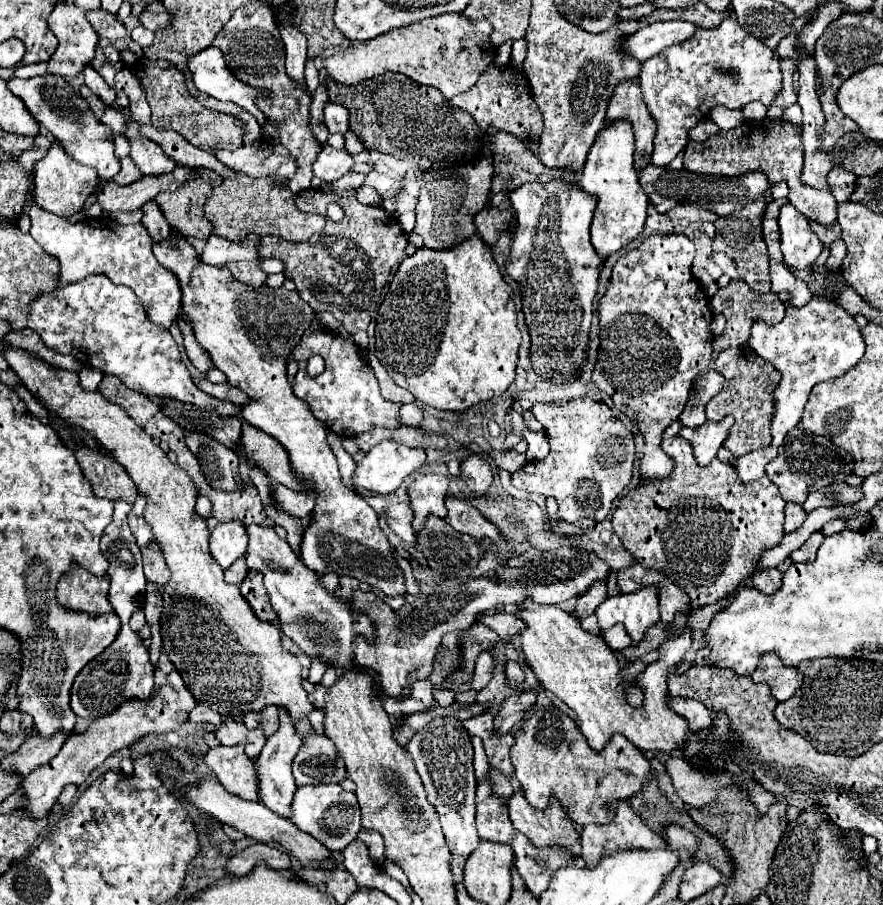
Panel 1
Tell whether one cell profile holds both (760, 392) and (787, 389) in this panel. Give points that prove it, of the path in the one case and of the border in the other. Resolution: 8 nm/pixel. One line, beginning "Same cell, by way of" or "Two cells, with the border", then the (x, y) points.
Two cells, with the border (768, 447), (772, 443), (771, 421), (774, 413), (774, 403), (771, 395), (780, 383), (781, 374), (770, 362), (758, 356), (748, 345)

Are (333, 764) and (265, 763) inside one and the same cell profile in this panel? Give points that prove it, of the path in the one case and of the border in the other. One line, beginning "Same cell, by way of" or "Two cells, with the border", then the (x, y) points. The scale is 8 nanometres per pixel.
Two cells, with the border (295, 723), (296, 732), (302, 741), (302, 745), (291, 765), (297, 787)

